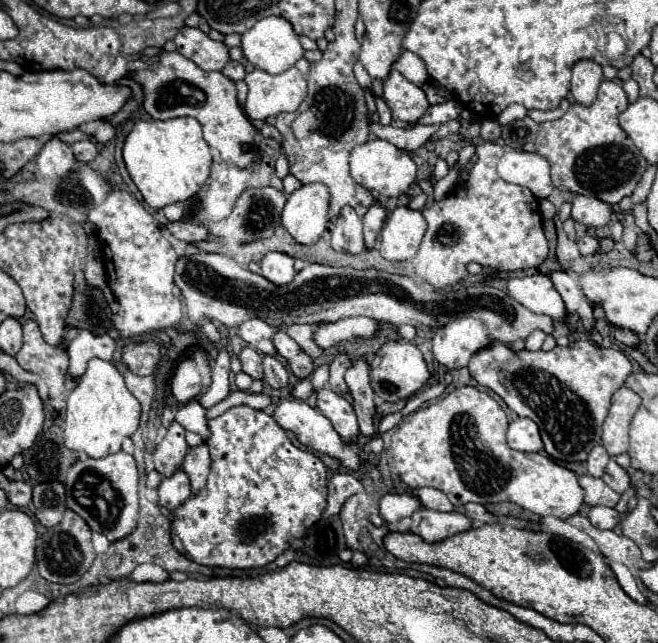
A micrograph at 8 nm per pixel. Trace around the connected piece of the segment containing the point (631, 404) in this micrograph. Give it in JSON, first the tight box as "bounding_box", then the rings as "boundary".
{"bounding_box":[601,386,641,456],"boundary":[[[621,386],[613,394],[611,410],[603,422],[603,436],[601,436],[601,444],[605,446],[609,456],[627,452],[627,448],[629,448],[627,430],[629,430],[629,422],[631,422],[633,414],[637,412],[639,404],[641,404],[641,398],[625,386]]]}

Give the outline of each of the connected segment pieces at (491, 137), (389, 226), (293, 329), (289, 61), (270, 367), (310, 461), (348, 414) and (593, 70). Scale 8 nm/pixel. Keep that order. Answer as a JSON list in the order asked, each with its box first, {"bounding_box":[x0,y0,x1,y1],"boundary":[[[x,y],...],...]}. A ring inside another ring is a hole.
[{"bounding_box":[480,118,501,142],"boundary":[[[495,118],[483,119],[480,136],[486,141],[495,142],[495,140],[499,140],[499,136],[501,136],[501,124]]]},{"bounding_box":[379,206,427,262],"boundary":[[[399,206],[395,208],[389,218],[385,220],[383,224],[383,230],[381,230],[381,242],[379,242],[379,252],[385,260],[391,260],[391,262],[401,262],[401,260],[409,260],[413,258],[417,252],[419,252],[419,246],[421,246],[421,240],[425,236],[425,230],[427,230],[427,222],[425,218],[421,216],[421,212],[417,210],[409,210],[407,206]]]},{"bounding_box":[287,324,321,358],"boundary":[[[291,324],[287,326],[287,334],[311,356],[311,358],[317,358],[321,354],[321,348],[313,342],[313,332],[315,332],[317,324],[313,326],[307,326],[307,324]]]},{"bounding_box":[241,16,303,74],"boundary":[[[279,16],[261,18],[241,36],[243,58],[267,74],[281,74],[303,56],[299,36]]]},{"bounding_box":[263,356,289,390],"boundary":[[[263,356],[263,370],[265,370],[265,378],[263,382],[275,390],[285,388],[289,384],[289,374],[285,370],[285,366],[273,358],[273,356]]]},{"bounding_box":[173,406,327,568],"boundary":[[[235,406],[219,418],[207,422],[211,436],[207,448],[211,454],[211,474],[207,486],[173,512],[173,546],[189,560],[219,568],[261,568],[281,556],[293,540],[301,538],[325,510],[327,470],[313,452],[293,446],[283,428],[265,412],[249,406]]]},{"bounding_box":[317,388,359,440],"boundary":[[[329,388],[319,390],[317,392],[317,408],[319,408],[319,412],[323,416],[329,418],[329,422],[333,424],[335,432],[341,438],[349,440],[349,438],[359,434],[359,424],[357,424],[357,418],[355,418],[351,402],[347,402],[337,392],[333,392]]]},{"bounding_box":[571,60,603,106],"boundary":[[[579,60],[571,70],[573,70],[571,94],[573,94],[575,102],[579,102],[583,106],[591,106],[597,98],[597,88],[603,80],[601,66],[591,60]]]}]

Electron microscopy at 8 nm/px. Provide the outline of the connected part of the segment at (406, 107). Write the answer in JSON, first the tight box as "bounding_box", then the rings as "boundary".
{"bounding_box":[383,70,429,124],"boundary":[[[391,70],[391,74],[383,80],[383,100],[391,108],[393,116],[407,124],[419,120],[429,108],[425,92],[405,80],[397,70]]]}

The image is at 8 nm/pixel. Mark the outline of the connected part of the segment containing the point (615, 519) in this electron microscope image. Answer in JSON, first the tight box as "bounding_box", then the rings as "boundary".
{"bounding_box":[587,506,619,530],"boundary":[[[593,506],[587,518],[595,528],[601,528],[601,530],[613,530],[619,524],[619,512],[607,506]]]}

